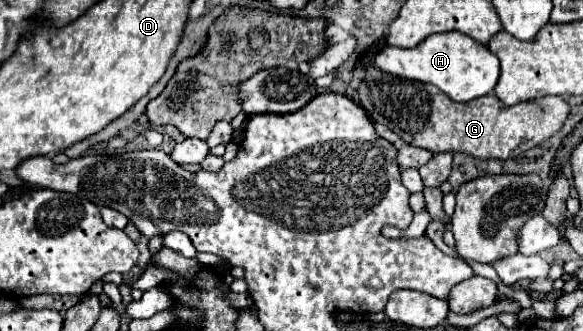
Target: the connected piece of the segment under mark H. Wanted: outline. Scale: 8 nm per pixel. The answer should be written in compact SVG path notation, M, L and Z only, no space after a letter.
M459 31L429 35L423 43L411 49L399 49L389 45L375 57L375 65L381 71L387 71L397 77L431 83L439 87L445 95L449 95L453 101L471 101L483 97L493 91L499 79L497 57L487 49L487 45L481 45L469 35L461 35Z

